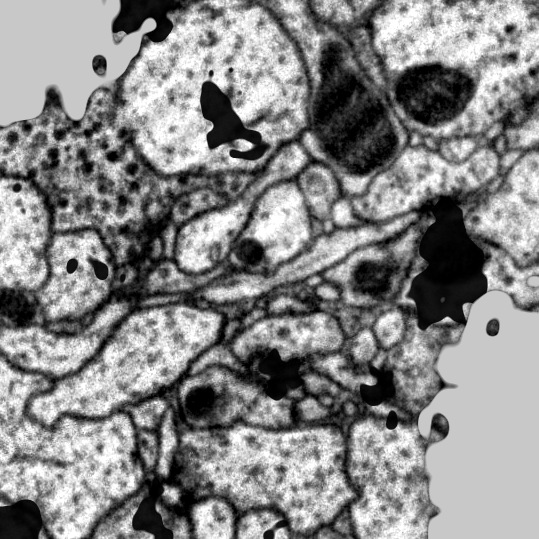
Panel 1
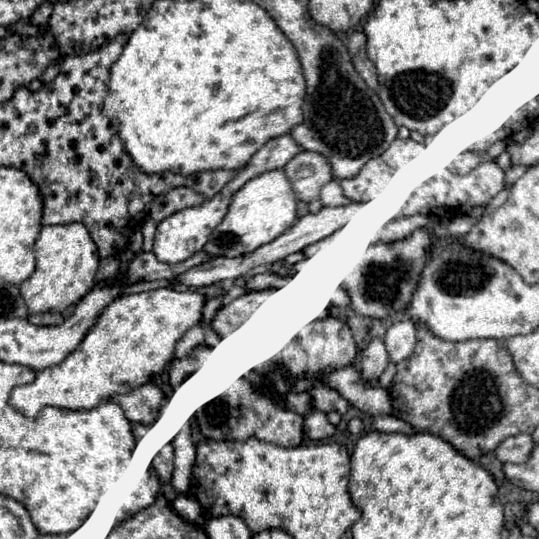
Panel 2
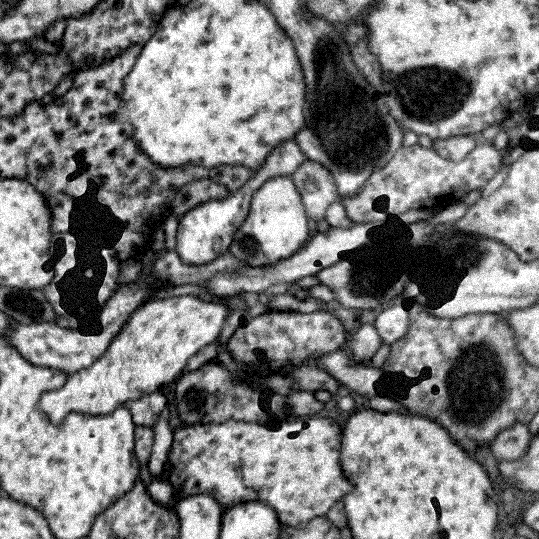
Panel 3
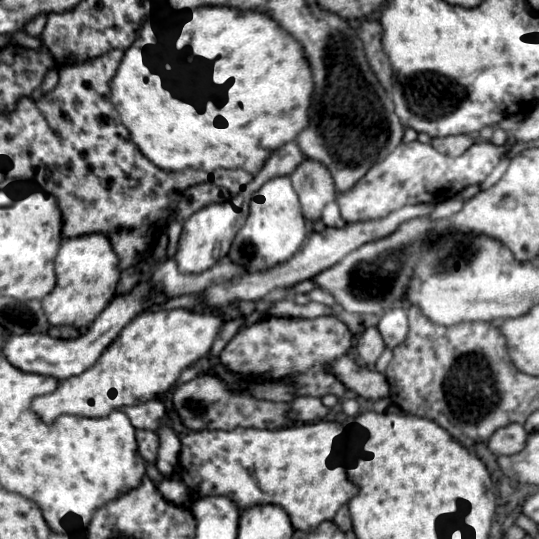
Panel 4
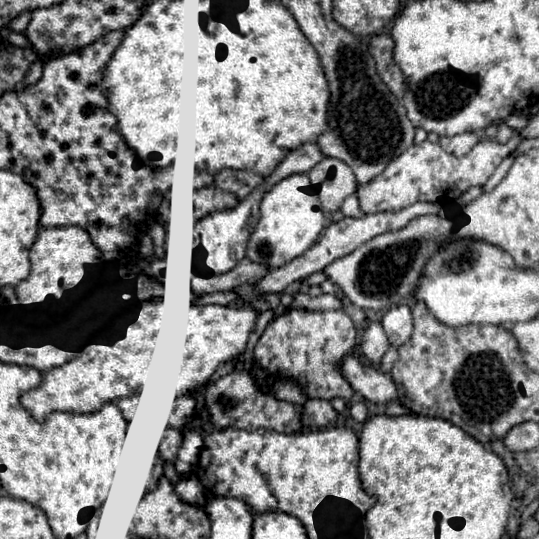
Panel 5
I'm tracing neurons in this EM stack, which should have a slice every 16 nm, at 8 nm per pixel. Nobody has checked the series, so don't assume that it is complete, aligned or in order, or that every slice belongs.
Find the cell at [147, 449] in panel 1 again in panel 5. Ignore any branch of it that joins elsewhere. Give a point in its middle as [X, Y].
[169, 438]

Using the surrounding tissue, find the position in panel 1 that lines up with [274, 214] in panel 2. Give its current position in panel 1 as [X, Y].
[292, 228]

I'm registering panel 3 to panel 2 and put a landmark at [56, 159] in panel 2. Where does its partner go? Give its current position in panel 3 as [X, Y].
[61, 170]

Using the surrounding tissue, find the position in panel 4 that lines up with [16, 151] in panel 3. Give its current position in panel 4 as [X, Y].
[18, 149]

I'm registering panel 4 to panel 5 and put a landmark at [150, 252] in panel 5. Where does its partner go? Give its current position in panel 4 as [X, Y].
[163, 253]

